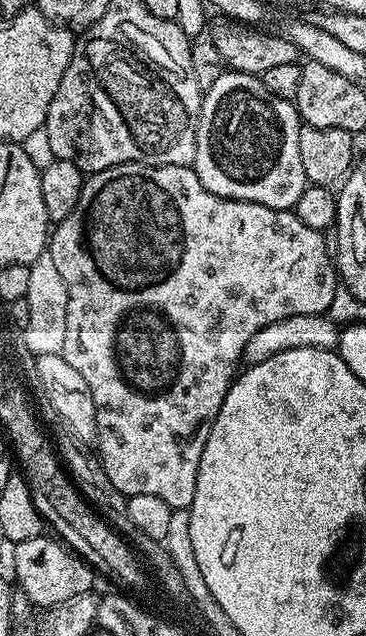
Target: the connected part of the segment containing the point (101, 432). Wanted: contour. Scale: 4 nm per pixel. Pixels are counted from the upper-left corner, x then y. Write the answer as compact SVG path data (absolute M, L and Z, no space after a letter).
M129 162L128 164L116 164L112 168L104 168L104 172L96 172L83 181L80 200L76 200L76 208L72 208L70 215L63 222L57 223L49 235L48 252L52 256L56 268L60 271L60 276L64 280L64 288L68 288L68 332L64 332L64 348L61 355L72 368L84 376L85 383L91 389L92 400L95 401L96 408L96 442L98 442L99 450L97 450L97 453L100 455L104 472L108 472L108 480L112 480L113 486L121 494L125 494L127 498L132 496L160 496L160 500L164 500L164 504L168 504L171 510L188 508L192 504L192 500L196 496L196 476L200 468L200 456L204 452L204 444L208 444L208 432L212 432L212 424L224 404L224 396L229 392L230 385L234 383L235 377L239 373L242 353L248 344L248 340L252 340L252 336L256 336L256 332L260 332L260 328L264 328L264 324L273 324L275 320L284 320L284 316L326 314L332 304L333 297L340 287L340 280L336 275L335 263L325 250L325 242L325 237L319 231L308 228L308 224L300 224L298 217L289 210L273 210L264 204L221 198L212 192L208 192L208 188L204 188L204 184L200 184L196 172L188 166L145 166L139 162Z

